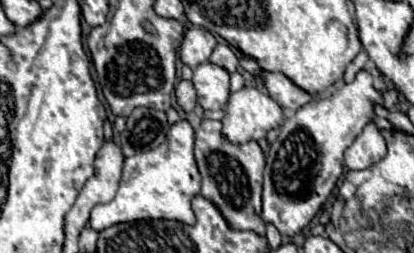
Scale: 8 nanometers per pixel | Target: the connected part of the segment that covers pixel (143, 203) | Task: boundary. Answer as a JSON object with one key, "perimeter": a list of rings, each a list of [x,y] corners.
{"perimeter":[[[179,120],[167,134],[167,150],[149,150],[125,158],[119,190],[109,204],[97,204],[91,210],[89,226],[101,232],[119,222],[133,222],[145,218],[179,220],[185,224],[195,222],[191,210],[191,196],[199,194],[199,170],[193,158],[193,128],[189,120]]]}

